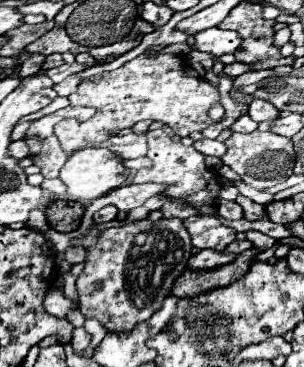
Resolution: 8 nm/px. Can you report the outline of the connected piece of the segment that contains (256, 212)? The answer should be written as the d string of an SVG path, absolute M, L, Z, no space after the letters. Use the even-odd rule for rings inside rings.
M239 194L239 198L235 202L243 208L243 218L247 218L247 220L259 220L263 216L265 208L261 204L255 204L255 202L251 202L249 198L245 198L241 194Z

